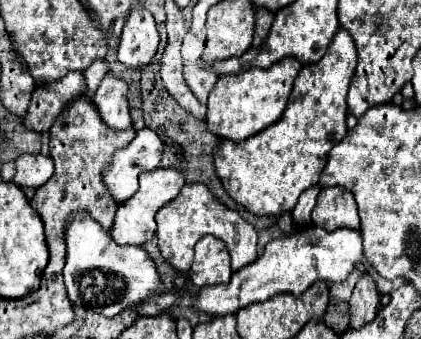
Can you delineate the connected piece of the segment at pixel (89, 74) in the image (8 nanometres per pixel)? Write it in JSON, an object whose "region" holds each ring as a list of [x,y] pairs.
{"region":[[[92,62],[88,66],[88,70],[84,72],[86,76],[86,86],[88,86],[88,94],[84,96],[86,100],[92,102],[92,94],[96,94],[96,86],[100,84],[100,80],[104,78],[104,72],[108,72],[108,62]]]}

